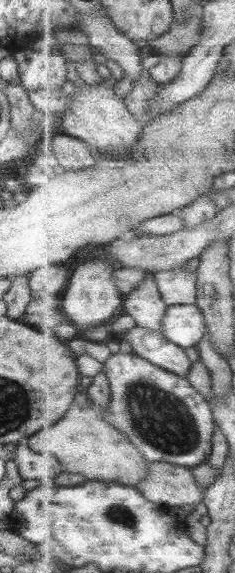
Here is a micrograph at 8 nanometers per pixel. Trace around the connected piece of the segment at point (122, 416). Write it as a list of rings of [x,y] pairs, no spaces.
[[[134,351],[117,353],[105,369],[114,396],[101,416],[125,432],[147,461],[168,462],[195,468],[209,461],[213,453],[213,433],[216,417],[213,406],[199,393],[189,379],[155,365]]]

